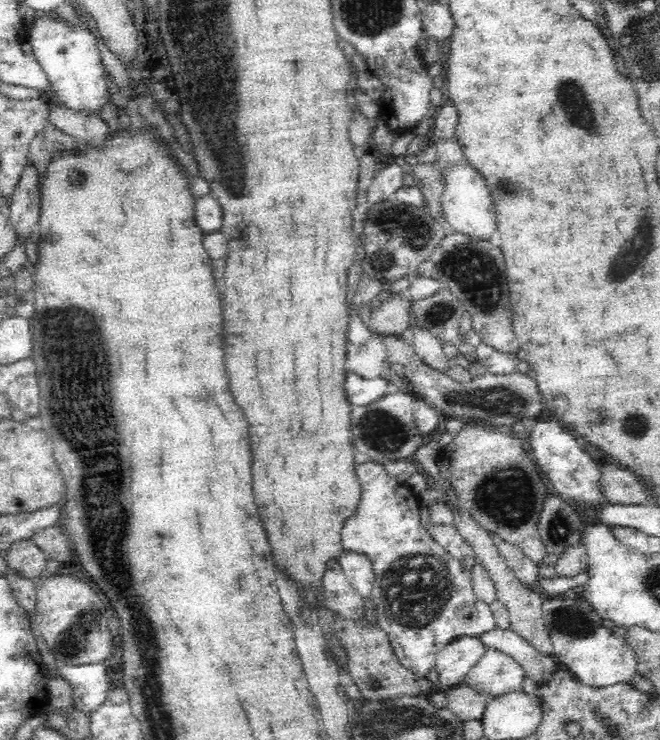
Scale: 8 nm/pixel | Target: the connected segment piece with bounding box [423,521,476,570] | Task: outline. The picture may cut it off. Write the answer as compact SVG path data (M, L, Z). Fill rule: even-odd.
M430 521L430 524L423 527L440 547L443 547L456 560L462 561L462 565L471 570L471 566L476 561L474 550L454 525L436 524Z

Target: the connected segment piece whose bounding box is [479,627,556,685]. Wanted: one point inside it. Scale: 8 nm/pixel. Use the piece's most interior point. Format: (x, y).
(538, 665)

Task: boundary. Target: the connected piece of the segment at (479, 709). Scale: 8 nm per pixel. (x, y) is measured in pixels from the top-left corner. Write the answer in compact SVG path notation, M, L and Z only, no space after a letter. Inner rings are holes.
M461 684L455 687L450 687L444 691L447 698L447 705L445 706L450 712L453 712L460 720L481 720L486 705L490 696L479 692L476 688L470 685Z

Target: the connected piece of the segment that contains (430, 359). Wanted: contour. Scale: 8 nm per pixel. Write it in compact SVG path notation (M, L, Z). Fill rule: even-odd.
M412 323L412 345L416 356L419 356L424 363L434 369L446 372L445 366L452 363L450 356L444 353L444 343L441 342L430 329L426 329L418 323Z

